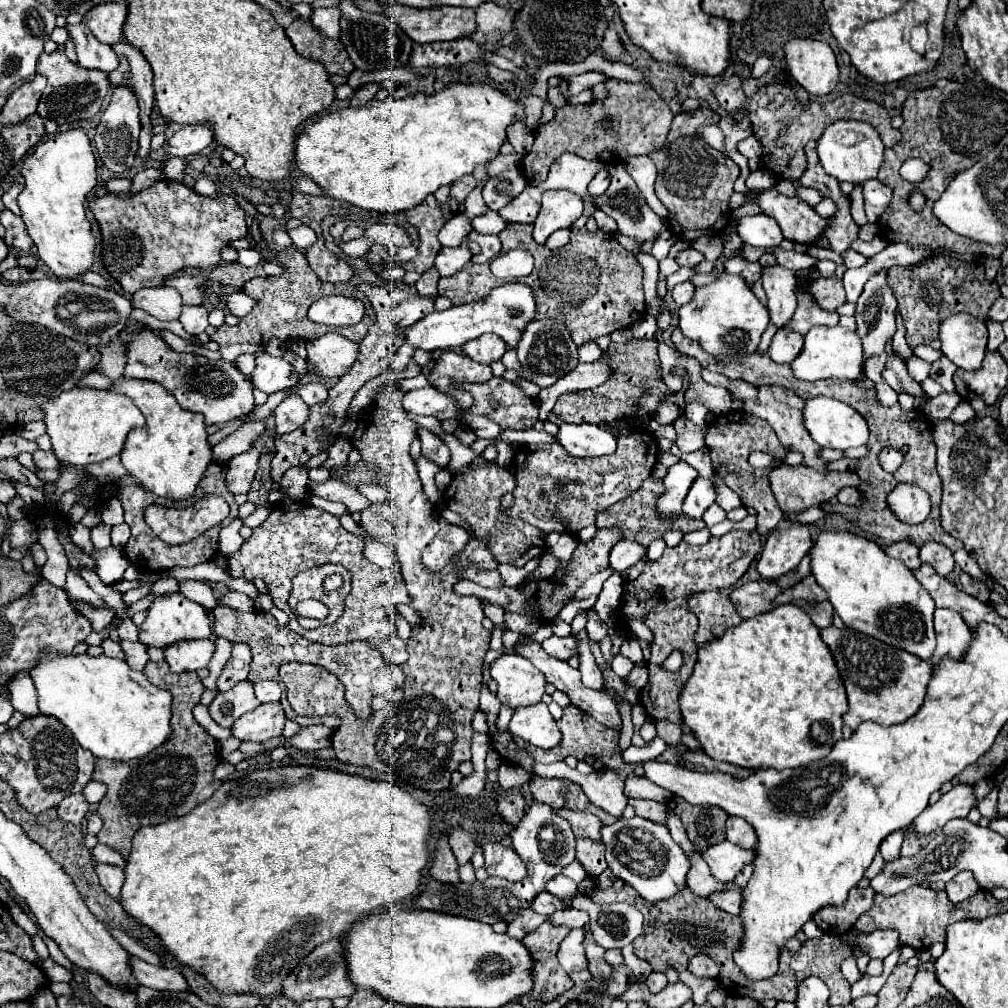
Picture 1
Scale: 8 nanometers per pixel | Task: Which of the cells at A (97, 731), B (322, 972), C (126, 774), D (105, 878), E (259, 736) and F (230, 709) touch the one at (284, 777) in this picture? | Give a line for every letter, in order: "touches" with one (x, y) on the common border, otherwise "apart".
A: apart
B: touches (303, 958)
C: touches (169, 818)
D: touches (123, 883)
E: apart
F: apart

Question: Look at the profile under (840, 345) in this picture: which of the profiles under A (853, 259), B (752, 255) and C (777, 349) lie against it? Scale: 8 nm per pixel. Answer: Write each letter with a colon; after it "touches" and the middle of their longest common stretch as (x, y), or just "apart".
A: apart
B: apart
C: touches (799, 351)

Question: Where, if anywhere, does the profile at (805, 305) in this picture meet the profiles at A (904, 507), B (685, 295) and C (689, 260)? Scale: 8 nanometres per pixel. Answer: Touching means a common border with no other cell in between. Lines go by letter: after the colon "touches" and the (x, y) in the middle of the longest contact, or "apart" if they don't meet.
A: apart
B: apart
C: apart

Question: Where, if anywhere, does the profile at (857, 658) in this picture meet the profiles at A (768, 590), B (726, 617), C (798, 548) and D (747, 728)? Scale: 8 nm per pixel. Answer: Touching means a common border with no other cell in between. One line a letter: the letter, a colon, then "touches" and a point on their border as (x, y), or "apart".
A: apart
B: apart
C: apart
D: touches (837, 672)

